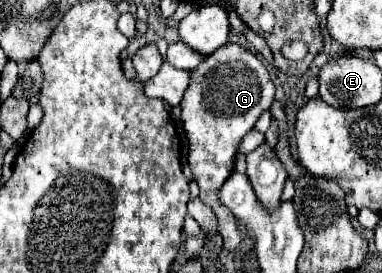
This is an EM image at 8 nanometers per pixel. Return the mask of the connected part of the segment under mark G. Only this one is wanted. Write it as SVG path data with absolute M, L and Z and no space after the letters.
M227 44L217 48L207 62L199 64L191 72L191 84L181 100L181 120L189 140L189 166L201 188L201 202L211 206L219 218L219 234L223 238L225 252L239 250L243 238L235 216L221 204L219 190L235 170L239 142L255 126L257 118L269 110L273 98L275 86L263 62L247 48Z

